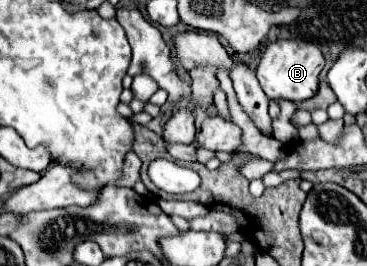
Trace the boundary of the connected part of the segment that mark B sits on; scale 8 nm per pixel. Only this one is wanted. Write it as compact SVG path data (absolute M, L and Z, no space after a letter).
M279 40L267 46L255 74L263 92L271 100L283 98L291 102L303 102L317 94L319 72L323 70L323 66L325 66L325 58L319 52L319 48L315 48L315 44L303 44L301 40Z

